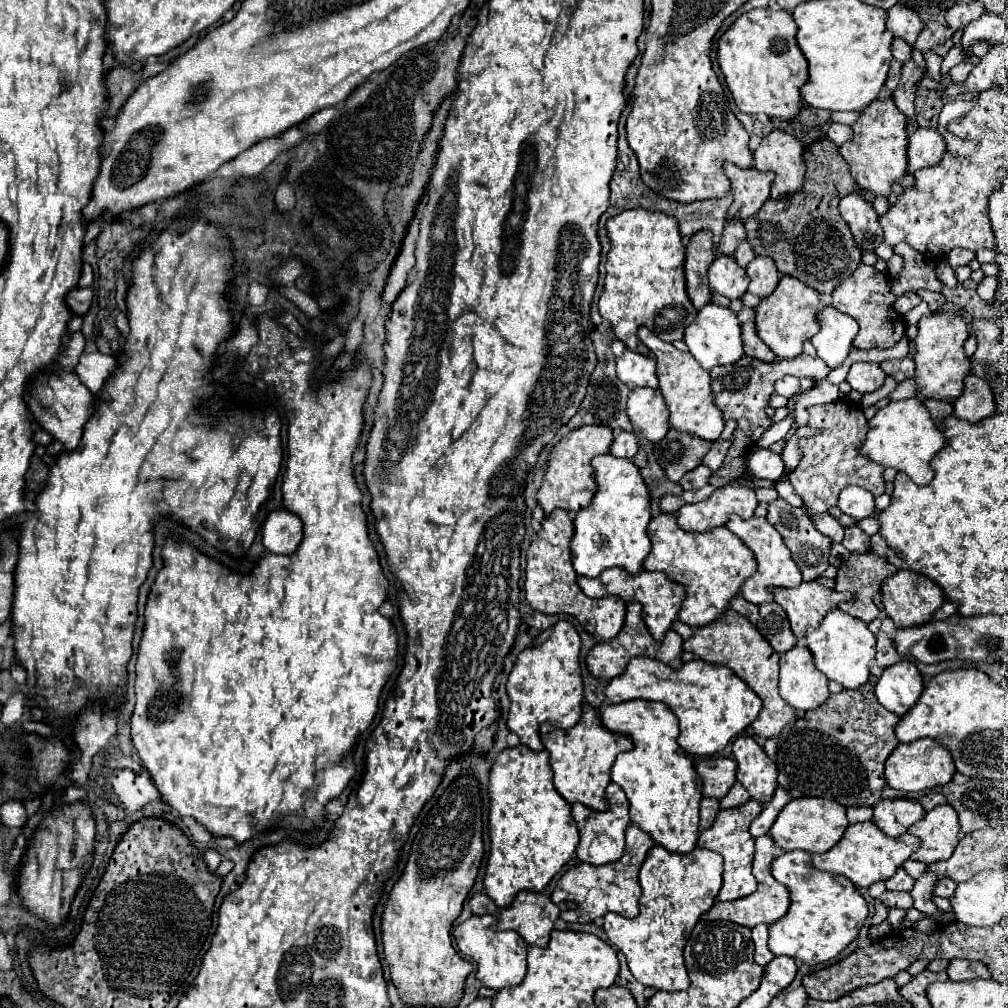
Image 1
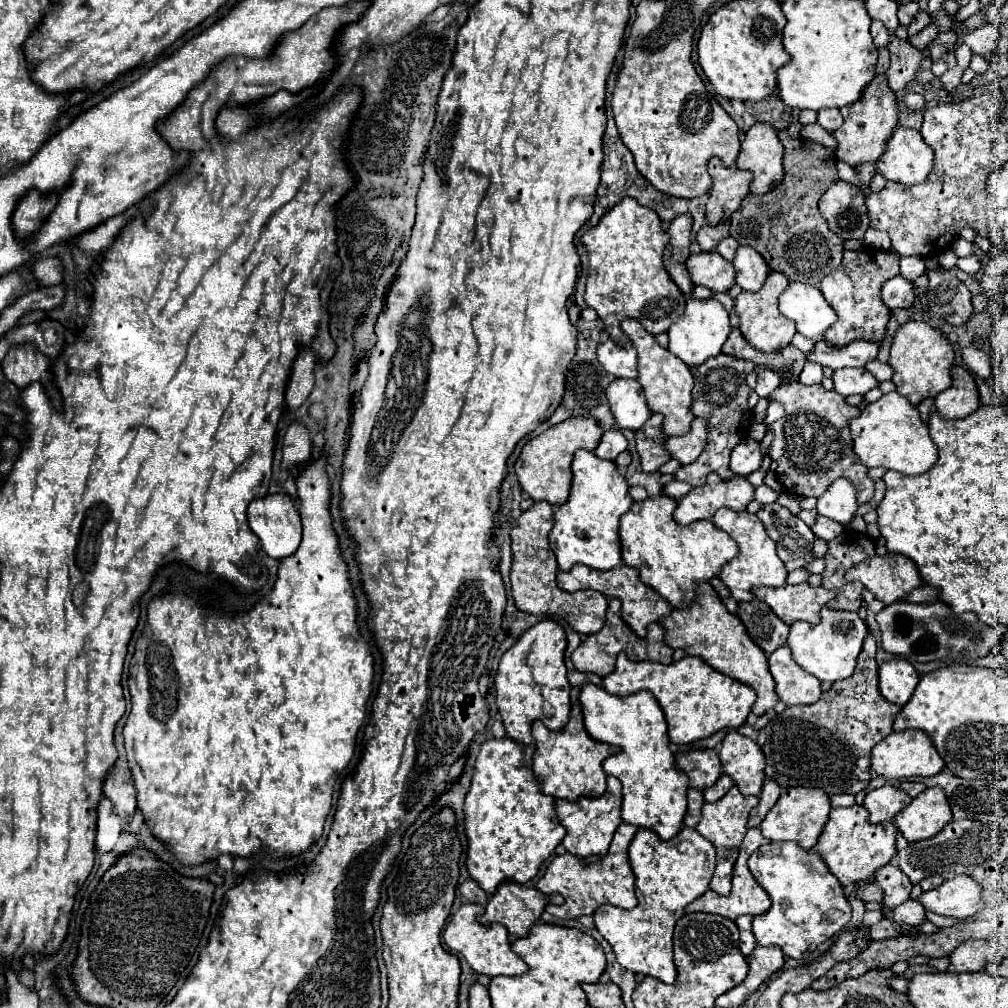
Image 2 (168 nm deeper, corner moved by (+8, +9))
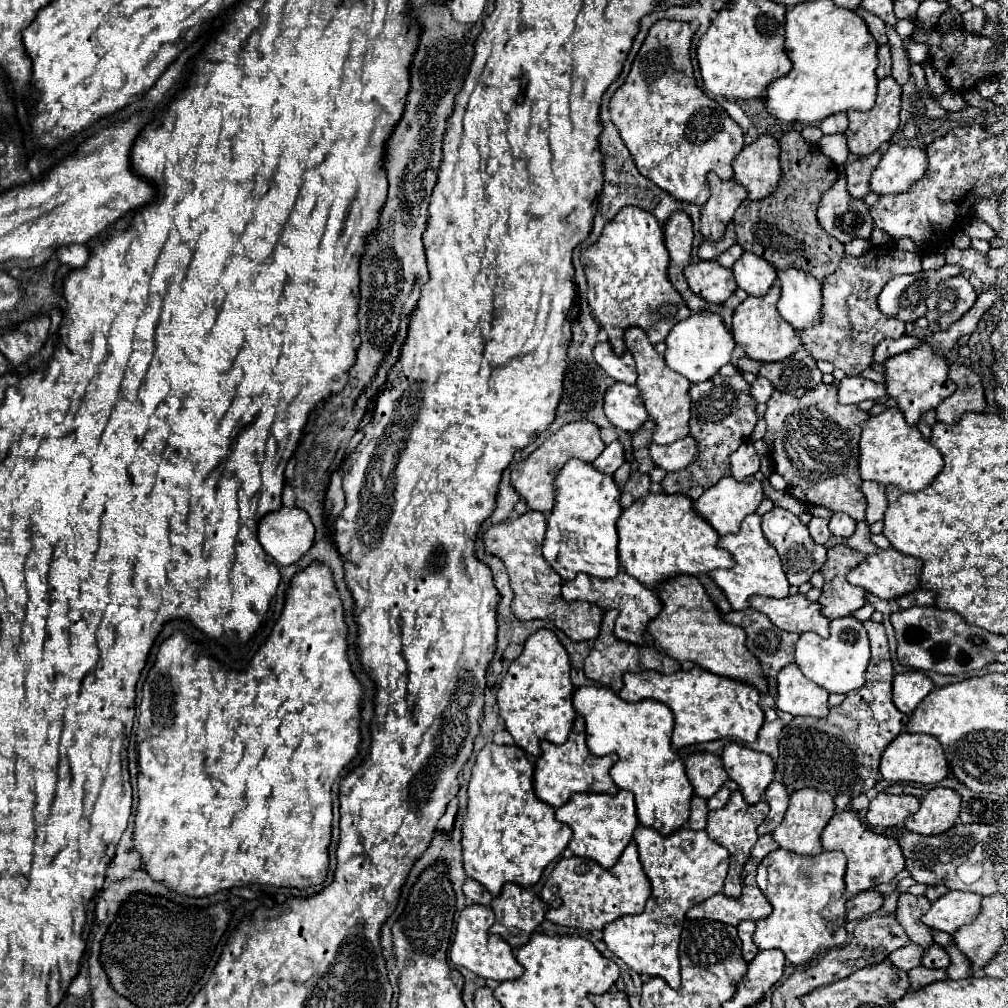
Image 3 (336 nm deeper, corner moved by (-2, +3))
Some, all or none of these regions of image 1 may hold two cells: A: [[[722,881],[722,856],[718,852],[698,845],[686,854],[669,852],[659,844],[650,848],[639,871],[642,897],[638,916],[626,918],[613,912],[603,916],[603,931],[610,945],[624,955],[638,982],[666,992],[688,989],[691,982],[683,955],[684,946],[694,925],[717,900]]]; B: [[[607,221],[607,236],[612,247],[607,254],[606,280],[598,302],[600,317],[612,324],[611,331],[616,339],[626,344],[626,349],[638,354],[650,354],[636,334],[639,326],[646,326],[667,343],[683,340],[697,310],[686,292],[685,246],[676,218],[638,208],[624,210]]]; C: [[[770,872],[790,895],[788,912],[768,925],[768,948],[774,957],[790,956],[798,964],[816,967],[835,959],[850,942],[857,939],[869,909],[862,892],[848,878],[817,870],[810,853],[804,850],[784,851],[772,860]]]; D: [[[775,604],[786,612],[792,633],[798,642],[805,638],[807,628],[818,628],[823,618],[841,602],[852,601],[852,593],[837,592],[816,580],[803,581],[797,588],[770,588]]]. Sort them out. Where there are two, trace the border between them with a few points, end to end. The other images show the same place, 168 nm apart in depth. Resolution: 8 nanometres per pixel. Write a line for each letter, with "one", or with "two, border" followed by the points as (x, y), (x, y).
A: one
B: one
C: one
D: one

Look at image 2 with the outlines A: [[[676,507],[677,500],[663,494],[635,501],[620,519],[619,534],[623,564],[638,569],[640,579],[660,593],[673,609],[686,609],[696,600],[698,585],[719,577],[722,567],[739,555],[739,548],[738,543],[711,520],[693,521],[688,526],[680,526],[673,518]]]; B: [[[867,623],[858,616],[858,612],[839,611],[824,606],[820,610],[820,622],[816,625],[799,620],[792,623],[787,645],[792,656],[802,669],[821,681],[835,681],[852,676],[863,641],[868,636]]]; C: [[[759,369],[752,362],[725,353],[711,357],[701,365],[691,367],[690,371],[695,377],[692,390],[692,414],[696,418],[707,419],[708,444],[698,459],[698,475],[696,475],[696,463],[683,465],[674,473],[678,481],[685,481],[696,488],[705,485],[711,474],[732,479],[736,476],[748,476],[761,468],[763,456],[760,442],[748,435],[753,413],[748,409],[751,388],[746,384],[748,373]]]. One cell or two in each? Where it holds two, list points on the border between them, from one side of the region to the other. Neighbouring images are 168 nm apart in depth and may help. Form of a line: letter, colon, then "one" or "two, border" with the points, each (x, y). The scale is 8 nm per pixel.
A: one
B: one
C: two, border (747, 435), (730, 453), (729, 467), (737, 475)

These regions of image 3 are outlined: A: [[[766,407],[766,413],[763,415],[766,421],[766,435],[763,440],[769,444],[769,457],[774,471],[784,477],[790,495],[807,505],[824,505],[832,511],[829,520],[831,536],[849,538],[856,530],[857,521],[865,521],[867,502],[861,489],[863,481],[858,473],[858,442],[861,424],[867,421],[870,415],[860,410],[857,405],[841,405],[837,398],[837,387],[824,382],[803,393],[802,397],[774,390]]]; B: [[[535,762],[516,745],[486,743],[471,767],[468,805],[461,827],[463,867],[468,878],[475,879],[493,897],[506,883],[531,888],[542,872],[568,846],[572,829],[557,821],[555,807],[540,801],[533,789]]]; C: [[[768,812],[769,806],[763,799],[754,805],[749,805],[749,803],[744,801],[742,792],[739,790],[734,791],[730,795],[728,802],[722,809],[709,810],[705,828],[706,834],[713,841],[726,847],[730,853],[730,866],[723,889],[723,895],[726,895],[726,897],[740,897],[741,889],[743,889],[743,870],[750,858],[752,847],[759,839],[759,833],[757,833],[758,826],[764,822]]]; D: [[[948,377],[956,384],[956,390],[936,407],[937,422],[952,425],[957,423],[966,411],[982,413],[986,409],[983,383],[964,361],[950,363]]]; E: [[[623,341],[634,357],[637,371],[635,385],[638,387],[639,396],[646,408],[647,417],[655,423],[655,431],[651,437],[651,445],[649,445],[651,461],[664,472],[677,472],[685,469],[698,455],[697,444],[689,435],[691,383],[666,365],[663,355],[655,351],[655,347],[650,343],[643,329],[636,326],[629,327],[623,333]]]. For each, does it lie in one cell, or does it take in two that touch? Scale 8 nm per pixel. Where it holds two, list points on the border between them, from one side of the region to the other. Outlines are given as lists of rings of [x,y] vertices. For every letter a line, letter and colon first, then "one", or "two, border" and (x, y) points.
A: two, border (832, 512), (844, 512), (856, 521)
B: one
C: one
D: one
E: two, border (688, 434), (668, 444), (651, 443)

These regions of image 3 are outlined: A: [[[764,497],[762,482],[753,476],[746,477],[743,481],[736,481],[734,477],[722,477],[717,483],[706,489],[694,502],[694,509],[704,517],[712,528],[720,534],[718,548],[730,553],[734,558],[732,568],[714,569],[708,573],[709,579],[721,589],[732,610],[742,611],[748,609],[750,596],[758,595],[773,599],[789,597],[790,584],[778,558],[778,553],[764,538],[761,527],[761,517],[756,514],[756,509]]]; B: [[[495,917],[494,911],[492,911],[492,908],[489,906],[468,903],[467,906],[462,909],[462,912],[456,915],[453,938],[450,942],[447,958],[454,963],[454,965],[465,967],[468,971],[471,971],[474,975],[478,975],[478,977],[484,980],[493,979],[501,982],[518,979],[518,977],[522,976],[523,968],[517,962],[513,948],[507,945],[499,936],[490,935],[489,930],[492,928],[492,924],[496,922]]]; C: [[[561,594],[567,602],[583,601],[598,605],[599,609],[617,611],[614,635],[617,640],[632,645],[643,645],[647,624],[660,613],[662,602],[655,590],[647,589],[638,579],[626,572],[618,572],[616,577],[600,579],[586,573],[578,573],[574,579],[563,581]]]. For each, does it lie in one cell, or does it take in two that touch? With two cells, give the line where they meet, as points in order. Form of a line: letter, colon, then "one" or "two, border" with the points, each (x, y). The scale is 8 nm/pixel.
A: two, border (755, 512), (751, 512), (741, 521), (738, 530), (720, 536)
B: one
C: one

